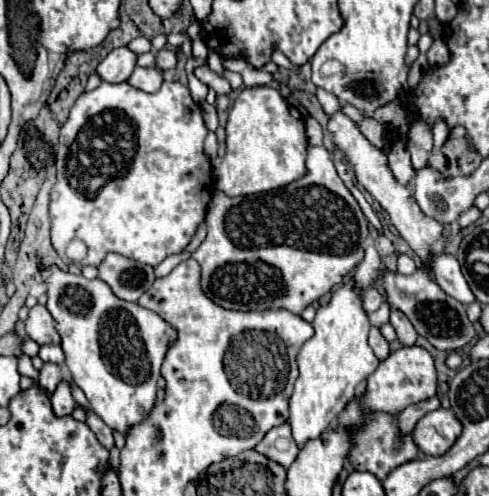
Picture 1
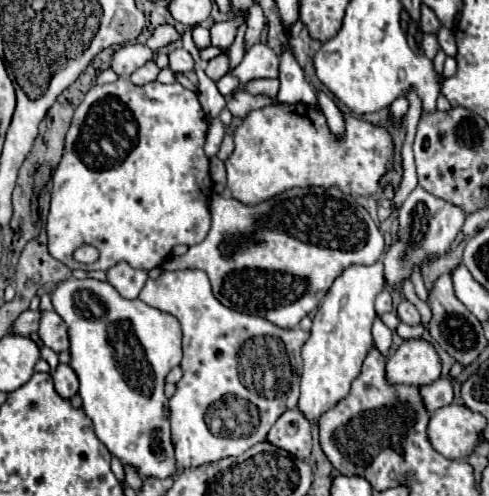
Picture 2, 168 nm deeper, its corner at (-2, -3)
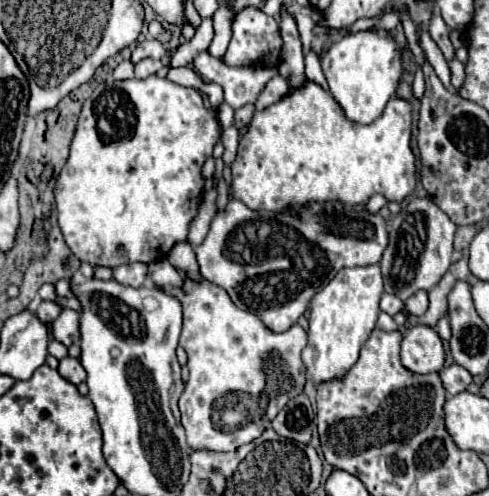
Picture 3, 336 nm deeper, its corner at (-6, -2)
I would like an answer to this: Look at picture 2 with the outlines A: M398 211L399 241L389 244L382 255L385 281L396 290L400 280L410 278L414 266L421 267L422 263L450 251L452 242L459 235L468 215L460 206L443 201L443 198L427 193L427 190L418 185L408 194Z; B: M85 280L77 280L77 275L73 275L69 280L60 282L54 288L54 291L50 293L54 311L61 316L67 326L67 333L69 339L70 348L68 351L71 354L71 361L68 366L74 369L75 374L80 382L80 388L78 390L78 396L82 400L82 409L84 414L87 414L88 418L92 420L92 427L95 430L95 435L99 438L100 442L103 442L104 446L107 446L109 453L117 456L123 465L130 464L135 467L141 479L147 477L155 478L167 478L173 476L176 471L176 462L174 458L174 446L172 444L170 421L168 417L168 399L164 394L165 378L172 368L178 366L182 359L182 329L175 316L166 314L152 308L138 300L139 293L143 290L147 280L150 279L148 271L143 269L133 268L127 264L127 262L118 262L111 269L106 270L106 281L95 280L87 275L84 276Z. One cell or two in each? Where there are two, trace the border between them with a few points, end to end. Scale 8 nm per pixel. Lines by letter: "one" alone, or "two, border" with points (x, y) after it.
A: one
B: two, border (105, 281), (108, 281), (125, 298), (137, 299)

